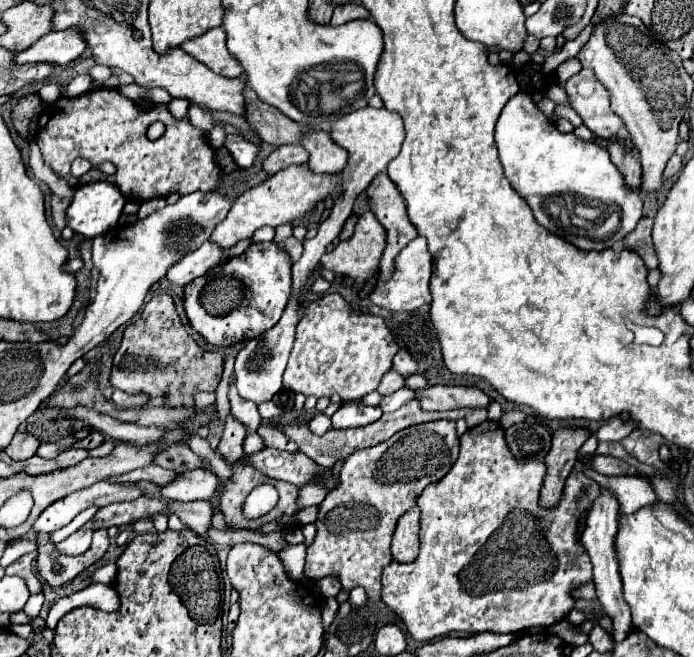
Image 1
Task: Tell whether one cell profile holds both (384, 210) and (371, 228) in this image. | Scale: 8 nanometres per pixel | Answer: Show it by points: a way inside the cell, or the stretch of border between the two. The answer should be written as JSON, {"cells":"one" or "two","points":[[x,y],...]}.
{"cells":"two","points":[[370,210],[387,232],[386,247],[383,251],[383,256],[380,260],[380,270],[377,274]]}

